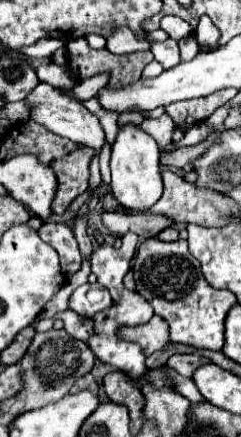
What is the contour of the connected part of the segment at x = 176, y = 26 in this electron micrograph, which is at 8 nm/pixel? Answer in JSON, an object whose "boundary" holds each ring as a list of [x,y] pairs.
{"boundary":[[[164,16],[160,22],[160,28],[172,38],[172,40],[182,40],[190,34],[190,24],[184,22],[178,16]]]}

